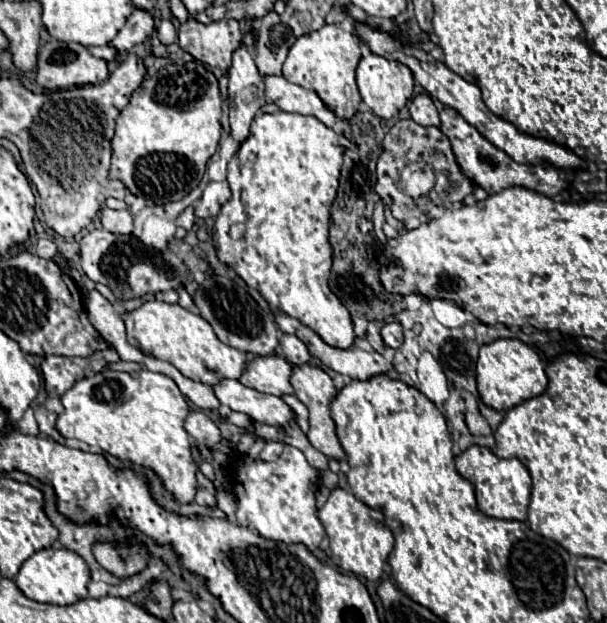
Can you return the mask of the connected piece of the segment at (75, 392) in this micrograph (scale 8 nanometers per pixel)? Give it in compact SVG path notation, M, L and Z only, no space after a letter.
M103 371L93 377L85 377L77 381L63 397L61 403L65 411L57 419L57 431L63 437L75 437L79 441L85 441L89 445L97 445L109 455L121 459L121 461L131 461L133 465L147 467L155 471L165 487L181 501L181 503L191 503L195 499L197 491L197 465L191 457L191 441L189 433L183 427L185 417L189 415L189 407L177 385L173 385L173 379L161 373L153 371L139 371L139 373L121 373L121 371Z

